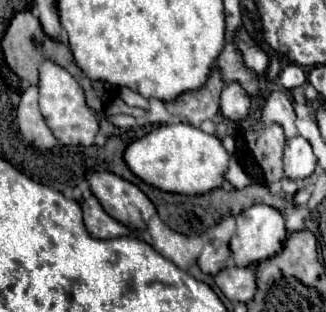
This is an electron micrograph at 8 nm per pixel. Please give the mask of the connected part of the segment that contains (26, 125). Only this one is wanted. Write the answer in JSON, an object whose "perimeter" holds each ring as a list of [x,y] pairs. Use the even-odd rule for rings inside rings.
{"perimeter":[[[29,86],[23,94],[21,94],[21,102],[17,106],[17,124],[19,124],[19,132],[23,134],[23,138],[43,150],[49,150],[57,144],[55,136],[51,134],[51,130],[45,124],[45,118],[39,112],[39,104],[37,104],[37,86]]]}

